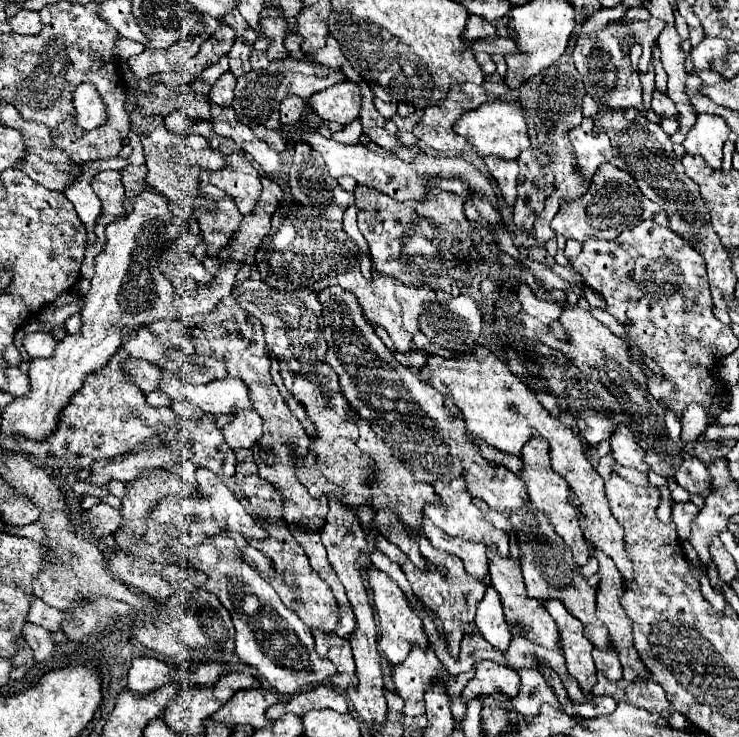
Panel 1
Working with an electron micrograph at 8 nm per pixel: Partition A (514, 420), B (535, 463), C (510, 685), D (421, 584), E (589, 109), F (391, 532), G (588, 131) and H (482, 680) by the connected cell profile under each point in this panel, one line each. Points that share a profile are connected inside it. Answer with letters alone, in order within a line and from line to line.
A
B
C H
D
E
F
G

